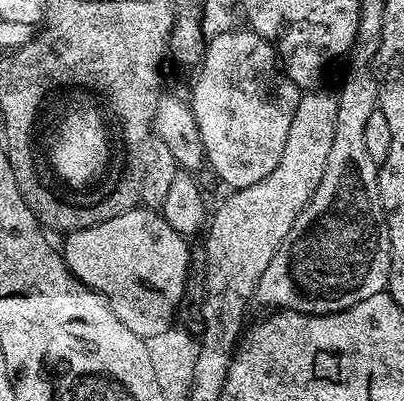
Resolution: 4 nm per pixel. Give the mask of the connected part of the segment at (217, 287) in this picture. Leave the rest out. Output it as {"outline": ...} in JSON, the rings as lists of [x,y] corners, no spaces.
{"outline":[[[308,90],[296,104],[296,109],[291,109],[290,134],[286,134],[286,150],[282,150],[282,158],[278,158],[278,166],[249,188],[233,191],[220,204],[220,209],[210,216],[210,223],[206,228],[208,237],[204,240],[204,260],[208,265],[204,268],[204,301],[200,304],[200,320],[204,323],[204,333],[199,333],[198,339],[204,348],[212,344],[212,348],[224,348],[224,356],[233,356],[238,341],[241,339],[240,319],[248,308],[248,303],[253,303],[258,286],[258,278],[270,266],[270,258],[278,254],[278,246],[290,234],[298,214],[314,198],[314,190],[318,190],[318,182],[322,182],[322,174],[326,171],[326,158],[330,154],[330,145],[334,143],[334,122],[338,122],[336,113],[336,97],[330,91]]]}

